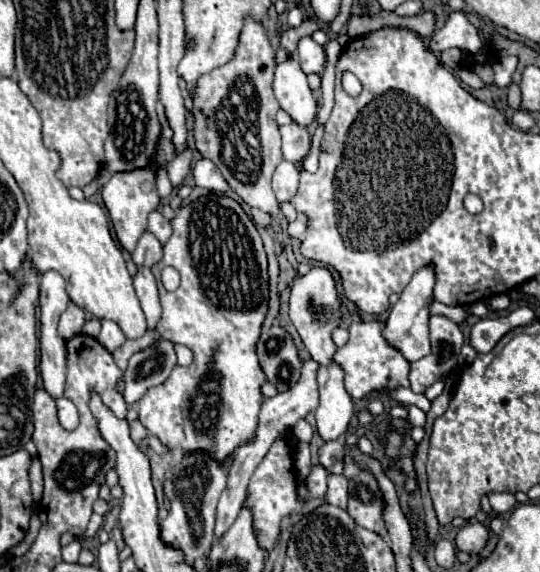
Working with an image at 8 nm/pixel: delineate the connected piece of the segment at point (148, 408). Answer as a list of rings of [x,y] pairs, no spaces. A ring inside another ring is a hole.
[[[201,196],[199,200],[181,206],[171,224],[173,236],[163,248],[161,262],[151,268],[159,284],[163,306],[157,332],[163,340],[187,346],[195,358],[187,368],[175,366],[167,382],[147,390],[147,394],[137,404],[139,420],[149,430],[149,434],[157,436],[169,450],[181,448],[183,454],[203,452],[217,462],[225,462],[239,446],[255,438],[259,410],[263,404],[261,386],[267,382],[267,378],[257,362],[255,344],[269,310],[267,254],[251,218],[235,200],[227,196]],[[165,266],[173,266],[181,274],[181,286],[175,292],[167,292],[161,286],[161,270]]]

